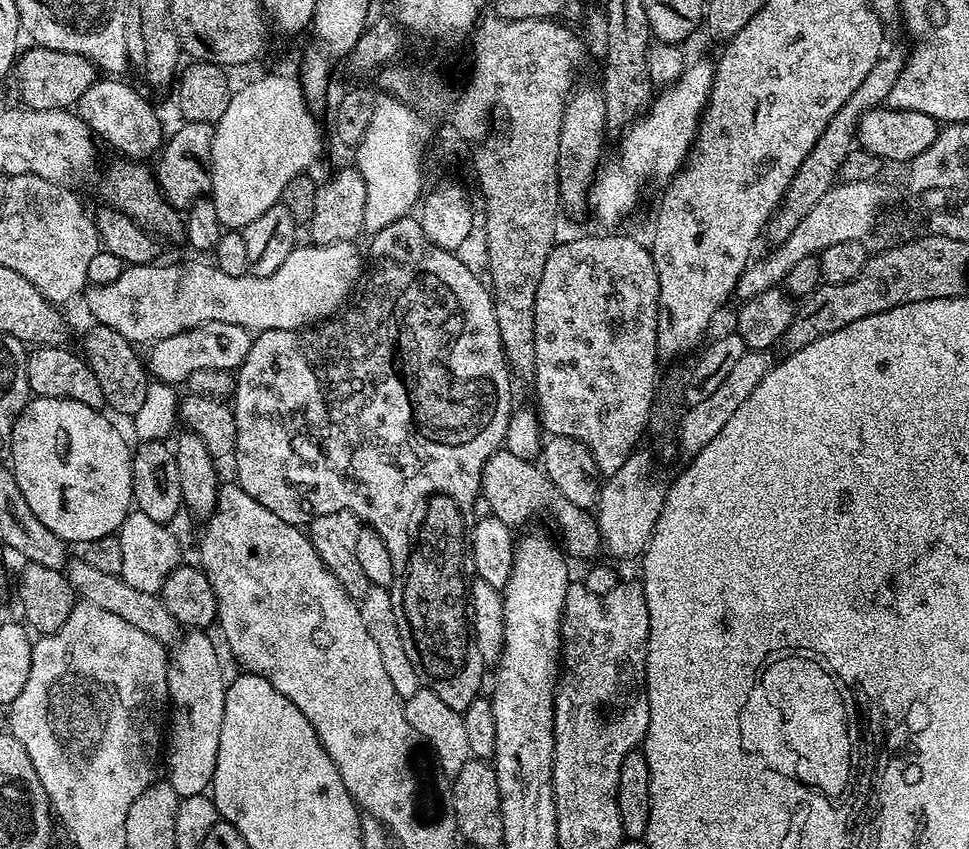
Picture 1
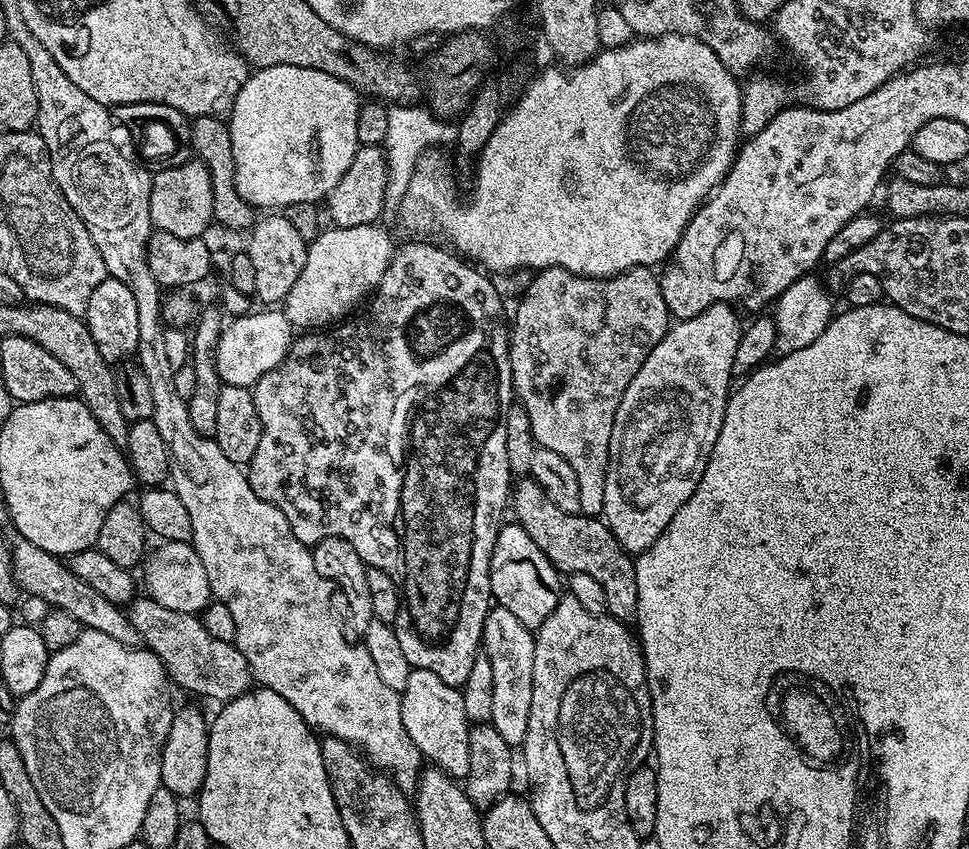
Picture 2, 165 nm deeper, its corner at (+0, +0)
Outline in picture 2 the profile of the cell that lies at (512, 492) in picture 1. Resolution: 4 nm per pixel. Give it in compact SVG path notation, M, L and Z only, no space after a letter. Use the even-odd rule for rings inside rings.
M520 478L515 481L510 492L510 508L516 511L515 523L520 524L522 530L526 530L526 534L530 534L530 538L534 538L534 546L538 546L538 550L542 550L542 554L546 554L546 558L554 565L557 572L591 574L596 581L602 582L602 586L606 590L607 615L613 616L615 620L635 621L638 610L636 562L630 553L616 541L614 534L603 519L558 510L558 506L554 506L554 502L550 502L550 498L546 498L544 491L531 478Z

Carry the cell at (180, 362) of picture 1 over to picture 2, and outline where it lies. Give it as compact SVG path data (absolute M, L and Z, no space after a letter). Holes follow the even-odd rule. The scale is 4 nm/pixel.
M253 310L244 316L233 316L225 323L218 350L216 365L221 385L251 388L270 370L274 370L286 358L294 339L294 326L280 310Z

